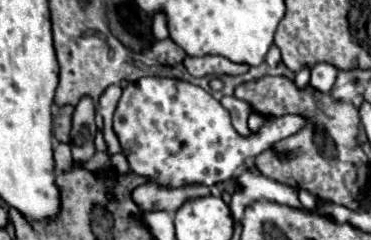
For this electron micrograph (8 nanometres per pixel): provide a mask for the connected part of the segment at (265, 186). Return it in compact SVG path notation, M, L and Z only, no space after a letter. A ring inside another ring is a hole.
M249 167L241 177L237 177L237 181L243 189L237 191L229 203L233 223L239 223L245 207L257 199L269 199L269 201L275 201L279 205L289 205L291 209L301 209L305 213L319 215L317 209L305 209L299 203L295 189L289 189L289 185L281 185L277 181L269 181L269 177L263 177L255 167Z

